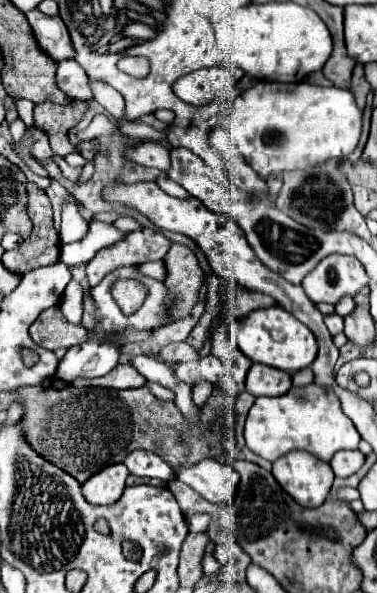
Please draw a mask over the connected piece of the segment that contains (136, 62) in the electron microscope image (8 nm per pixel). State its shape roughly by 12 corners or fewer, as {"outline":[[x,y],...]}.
{"outline":[[123,57],[121,71],[143,79],[149,75],[145,57]]}

